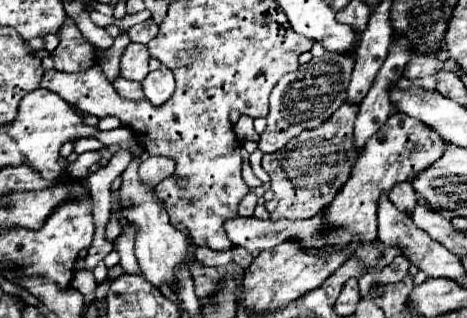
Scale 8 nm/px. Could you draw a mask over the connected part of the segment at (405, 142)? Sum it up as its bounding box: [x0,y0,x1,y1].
[330,115,446,239]

